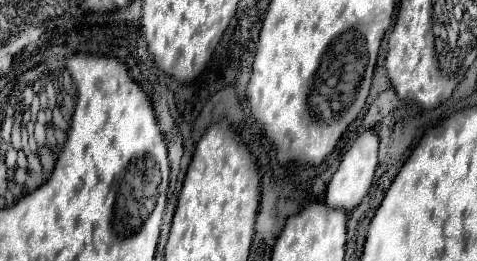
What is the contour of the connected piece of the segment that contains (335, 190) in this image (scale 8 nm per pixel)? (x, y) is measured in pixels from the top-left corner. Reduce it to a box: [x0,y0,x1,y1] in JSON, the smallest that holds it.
[325,129,379,211]

